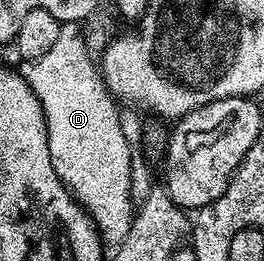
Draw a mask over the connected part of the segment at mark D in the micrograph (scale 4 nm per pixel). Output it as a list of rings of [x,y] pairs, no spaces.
[[[78,22],[62,23],[58,40],[51,50],[39,59],[24,62],[20,73],[39,97],[44,109],[45,123],[48,125],[48,148],[51,150],[52,164],[57,176],[72,192],[74,199],[90,214],[101,237],[106,241],[121,242],[129,232],[133,216],[131,187],[130,147],[123,133],[121,111],[110,94],[96,62],[91,59],[91,49],[85,33]]]

